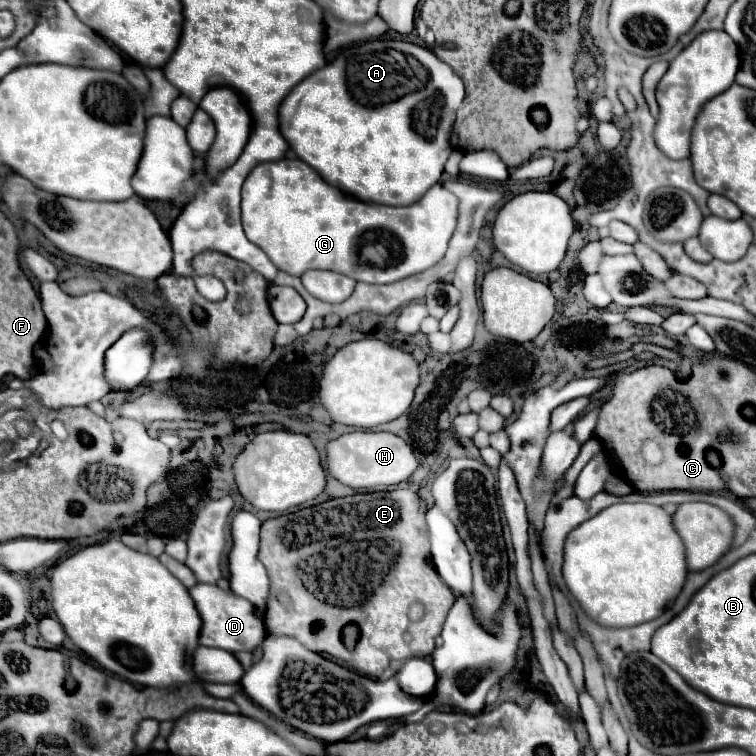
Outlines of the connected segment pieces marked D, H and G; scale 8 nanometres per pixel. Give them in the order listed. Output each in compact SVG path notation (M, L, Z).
M196 584L188 592L194 598L194 606L202 618L202 628L198 638L202 646L222 648L228 652L240 652L240 650L252 652L258 644L262 644L264 622L252 614L252 604L248 600L232 594L230 590L220 590L218 586L210 584Z
M348 432L336 440L326 444L326 472L338 482L350 488L374 488L374 486L390 486L404 482L414 470L418 462L414 458L412 448L390 432Z
M282 158L258 164L242 186L242 226L246 236L260 246L272 264L292 276L306 270L332 270L366 284L390 284L434 266L446 252L446 244L454 232L458 216L458 198L442 184L434 184L422 200L406 208L366 204L342 194L326 184L306 162L298 158Z

